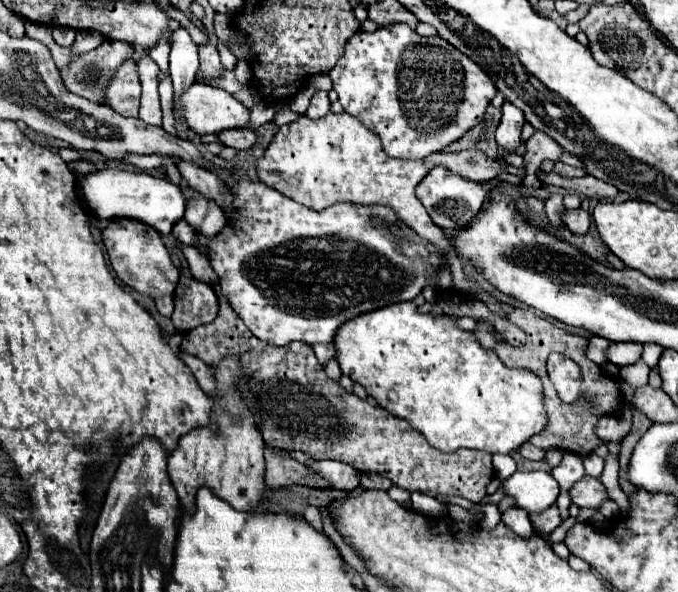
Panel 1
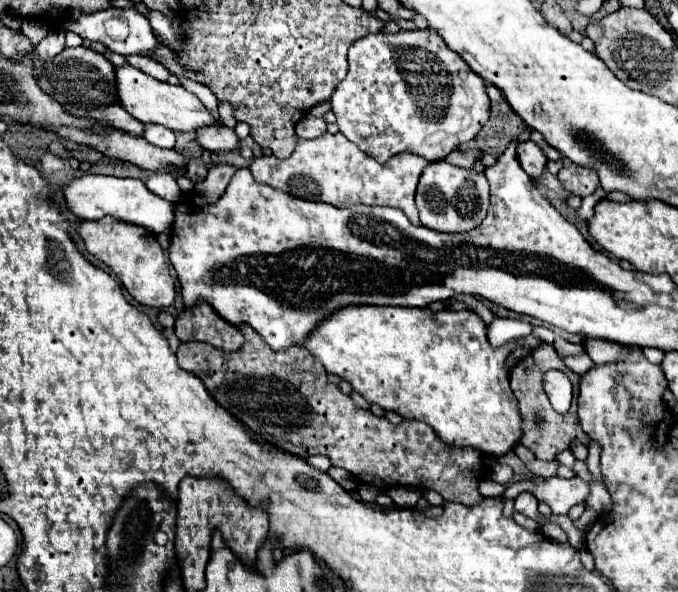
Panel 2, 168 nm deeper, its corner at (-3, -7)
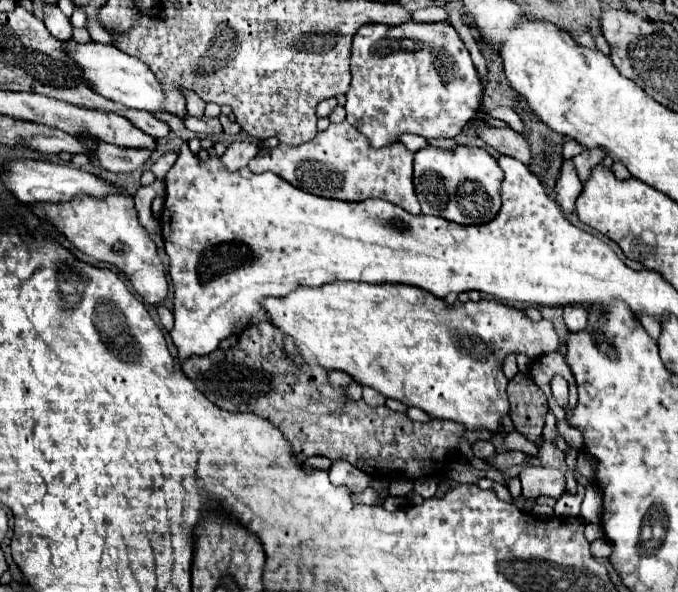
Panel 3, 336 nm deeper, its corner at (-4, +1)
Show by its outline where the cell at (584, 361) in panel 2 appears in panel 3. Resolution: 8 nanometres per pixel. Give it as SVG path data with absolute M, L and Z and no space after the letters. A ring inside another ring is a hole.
M335 282L321 288L299 288L285 298L265 298L263 308L271 314L273 326L285 332L287 354L299 362L319 364L327 370L343 370L361 386L395 398L405 406L417 406L433 418L455 420L467 430L485 428L497 432L501 420L509 416L507 378L501 362L511 353L536 358L557 352L561 340L551 322L531 322L521 310L495 300L455 302L447 306L441 298L415 290L415 286L367 286L355 282Z

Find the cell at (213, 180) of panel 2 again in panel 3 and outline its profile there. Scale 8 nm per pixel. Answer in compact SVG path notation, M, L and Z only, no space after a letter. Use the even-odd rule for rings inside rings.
M233 142L225 154L221 156L221 164L229 170L235 172L239 168L245 168L249 164L249 160L261 150L261 144L253 144L253 142Z

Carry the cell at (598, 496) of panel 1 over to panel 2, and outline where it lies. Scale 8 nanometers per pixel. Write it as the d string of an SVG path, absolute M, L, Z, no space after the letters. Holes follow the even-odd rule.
M546 478L542 482L532 482L532 480L520 480L510 484L501 496L502 501L514 500L520 493L530 492L540 502L546 502L554 514L568 514L568 510L574 504L580 504L588 496L588 484L582 478Z

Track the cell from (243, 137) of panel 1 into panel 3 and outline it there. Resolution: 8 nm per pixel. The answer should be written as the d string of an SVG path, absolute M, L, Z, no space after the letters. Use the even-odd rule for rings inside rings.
M187 116L185 118L185 126L189 130L193 130L195 134L199 134L199 136L215 136L215 134L223 132L223 128L221 128L217 118L205 118L205 116L201 116L201 118Z

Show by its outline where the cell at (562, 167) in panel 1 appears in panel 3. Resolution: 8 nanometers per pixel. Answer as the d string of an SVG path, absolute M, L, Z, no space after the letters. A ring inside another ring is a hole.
M583 150L575 158L571 158L571 162L573 162L575 170L577 170L577 176L581 180L581 184L585 184L591 178L591 170L597 164L601 164L603 158L605 158L605 152L603 150Z

